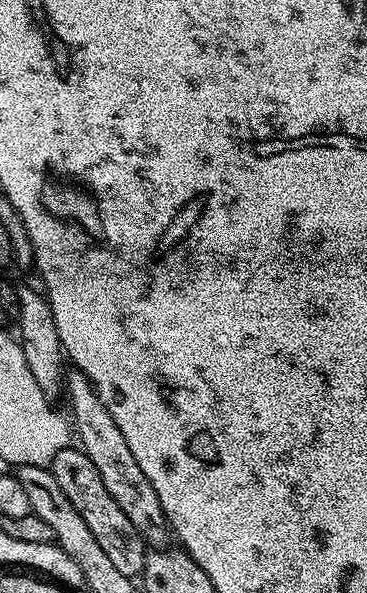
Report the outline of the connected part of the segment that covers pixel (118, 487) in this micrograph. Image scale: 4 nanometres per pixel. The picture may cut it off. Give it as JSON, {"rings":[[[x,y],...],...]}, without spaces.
{"rings":[[[75,369],[67,370],[64,375],[64,391],[67,396],[70,394],[69,414],[72,416],[72,427],[76,432],[77,442],[92,461],[92,465],[96,465],[108,493],[112,493],[116,505],[120,505],[120,509],[128,513],[128,521],[136,525],[136,529],[147,542],[154,545],[165,544],[162,542],[166,539],[164,533],[166,534],[168,527],[166,516],[162,514],[162,506],[156,497],[156,489],[152,489],[152,481],[144,477],[144,469],[140,469],[136,457],[132,457],[132,449],[128,449],[124,433],[120,433],[116,421],[112,421],[112,413],[108,413],[104,401],[100,401],[92,381],[88,381],[84,373]]]}

